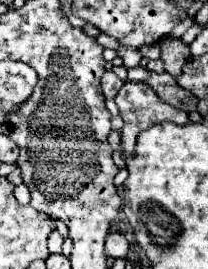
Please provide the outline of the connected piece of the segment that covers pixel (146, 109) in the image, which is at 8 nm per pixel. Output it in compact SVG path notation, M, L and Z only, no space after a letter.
M125 82L123 90L115 96L115 102L125 120L125 126L121 130L121 140L125 148L123 158L129 158L133 154L135 138L145 128L161 124L165 120L171 120L175 124L185 124L189 120L183 110L161 102L145 82Z

